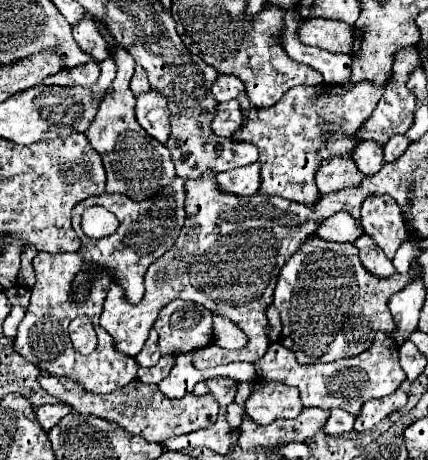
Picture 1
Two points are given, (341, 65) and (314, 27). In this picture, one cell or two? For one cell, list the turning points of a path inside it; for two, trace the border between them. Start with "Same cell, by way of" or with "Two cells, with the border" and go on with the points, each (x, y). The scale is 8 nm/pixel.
Two cells, with the border (304, 19), (304, 22), (300, 23), (297, 30), (297, 34), (303, 44), (322, 48), (333, 54), (351, 55)

